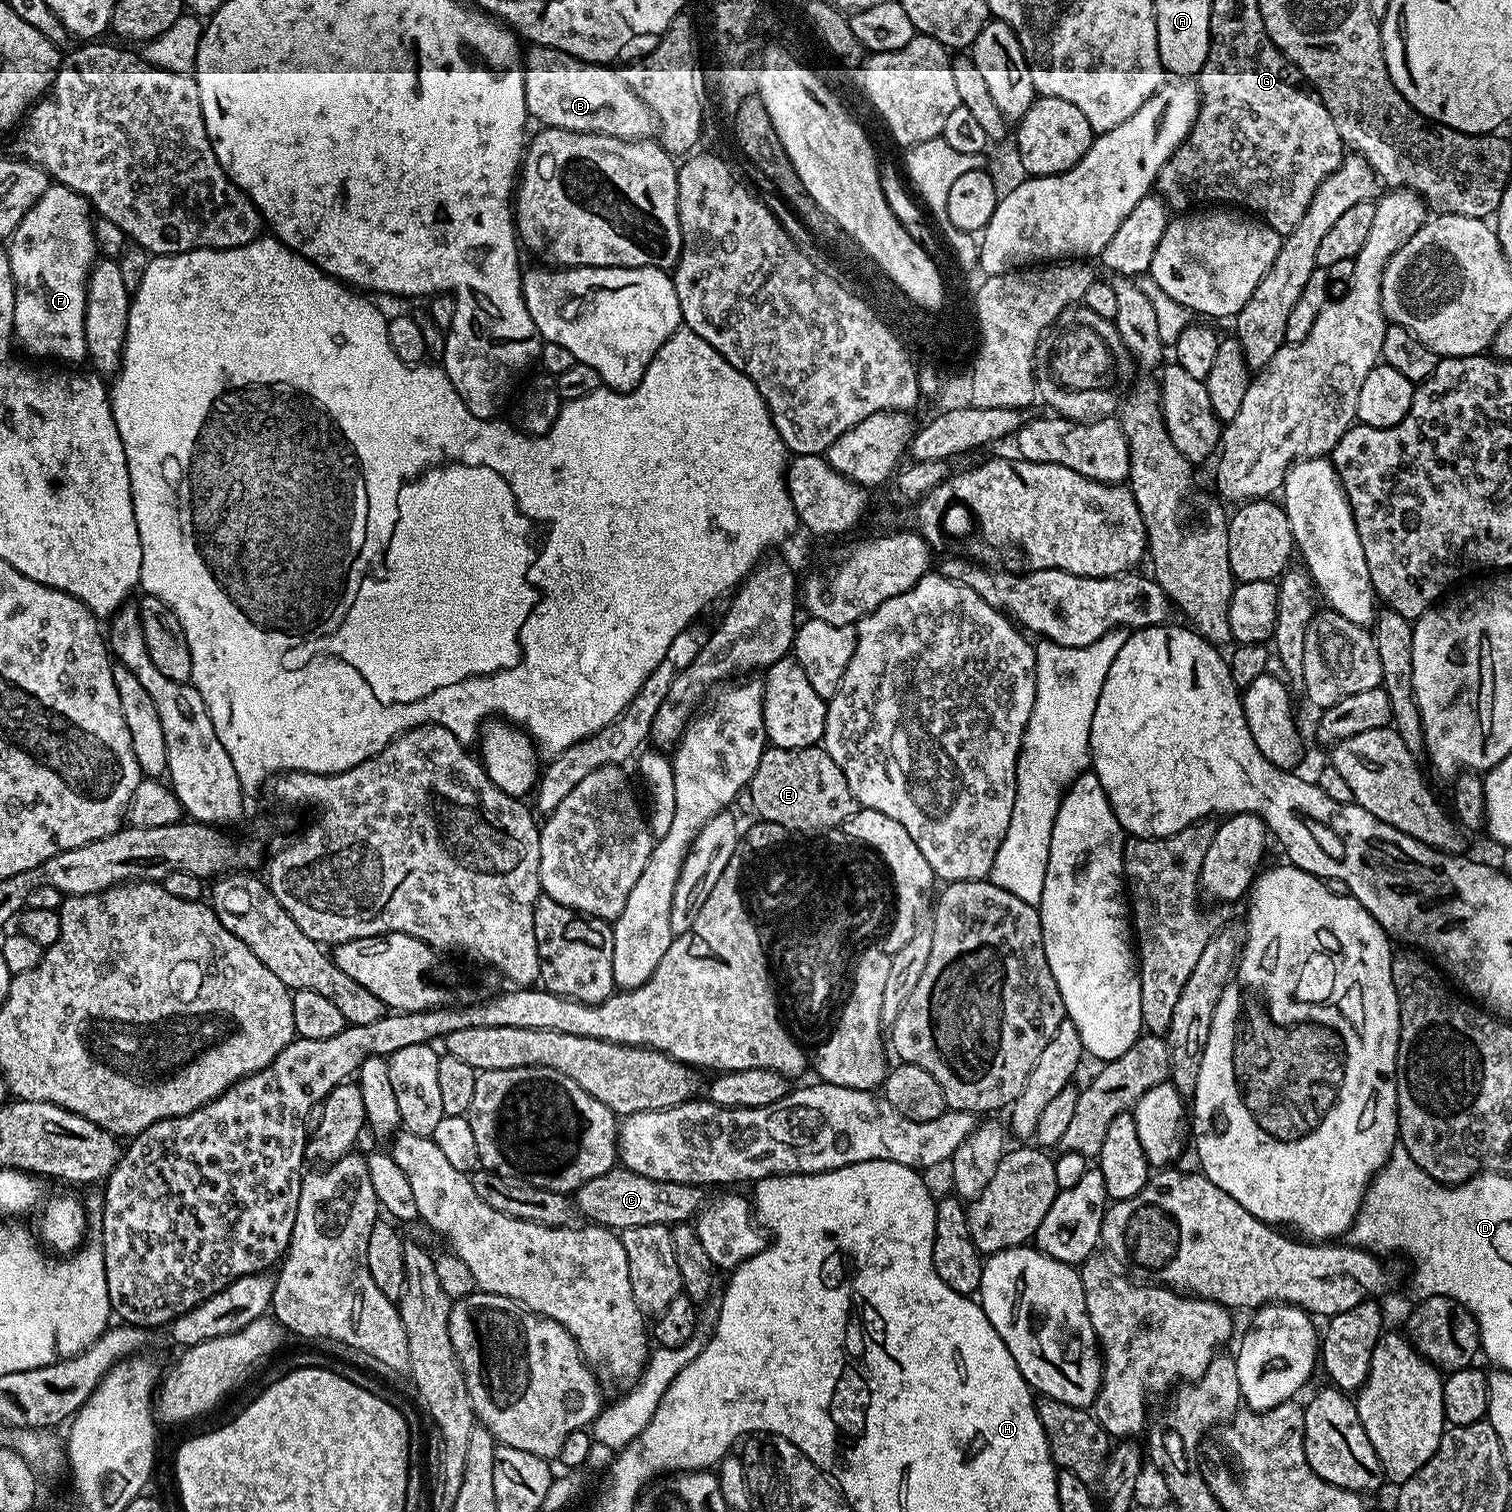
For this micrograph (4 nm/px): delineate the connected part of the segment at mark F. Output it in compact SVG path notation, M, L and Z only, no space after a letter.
M55 182L49 183L47 190L41 194L36 201L26 210L26 218L18 222L18 230L14 230L10 239L7 241L8 261L12 271L12 282L16 286L16 297L14 298L14 322L12 323L12 335L28 352L33 352L36 356L57 356L60 360L84 360L88 354L86 346L86 334L84 333L84 315L86 314L86 302L88 301L88 277L94 271L97 263L96 247L98 241L94 227L94 212L90 207L86 197L78 194L73 188L67 188L64 184Z

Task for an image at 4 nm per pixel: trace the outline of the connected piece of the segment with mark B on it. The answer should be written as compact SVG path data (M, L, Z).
M532 46L523 53L524 89L529 117L545 128L593 132L619 140L647 140L658 132L656 117L626 86L619 70L588 64L562 50Z

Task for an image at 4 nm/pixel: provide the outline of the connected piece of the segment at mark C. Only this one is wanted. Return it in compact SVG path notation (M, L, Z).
M617 1166L598 1178L590 1178L574 1193L574 1208L584 1215L585 1221L600 1224L603 1228L623 1230L630 1226L674 1225L691 1221L706 1203L705 1189L699 1184L683 1184L682 1182L658 1182L654 1178L646 1178L642 1174L634 1174L634 1170Z

